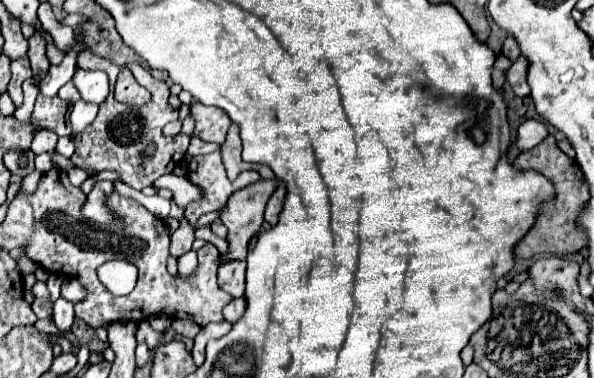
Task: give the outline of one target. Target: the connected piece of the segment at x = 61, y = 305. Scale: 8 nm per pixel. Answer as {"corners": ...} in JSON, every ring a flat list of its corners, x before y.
{"corners":[[59,298,59,300,55,302,55,316,53,316,55,326,57,326,59,330,70,330,74,320,74,304,64,298]]}

